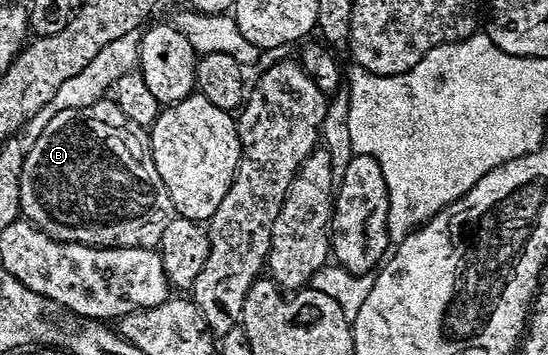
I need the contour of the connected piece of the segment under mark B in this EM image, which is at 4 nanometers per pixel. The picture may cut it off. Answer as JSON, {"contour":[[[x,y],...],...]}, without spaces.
{"contour":[[[102,99],[82,109],[59,111],[59,115],[55,115],[51,119],[51,123],[47,123],[47,127],[43,127],[40,135],[32,138],[30,145],[33,146],[30,149],[28,146],[21,163],[21,182],[19,183],[19,195],[16,198],[21,204],[22,211],[25,212],[22,213],[24,220],[32,221],[38,229],[46,231],[52,230],[52,225],[62,225],[65,229],[52,230],[51,233],[57,241],[74,241],[80,245],[94,245],[100,249],[126,249],[127,247],[152,249],[160,246],[163,230],[175,216],[171,195],[167,195],[167,187],[163,183],[163,179],[159,179],[159,171],[155,171],[155,159],[153,158],[153,149],[149,146],[149,133],[146,126],[131,123],[131,119],[127,119],[127,115],[123,115],[123,111],[119,111],[119,107],[112,99]]]}

